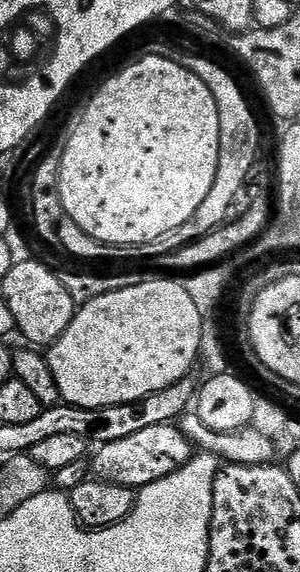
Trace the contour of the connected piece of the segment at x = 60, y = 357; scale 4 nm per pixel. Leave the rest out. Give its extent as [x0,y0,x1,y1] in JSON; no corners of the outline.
[48,281,201,407]

